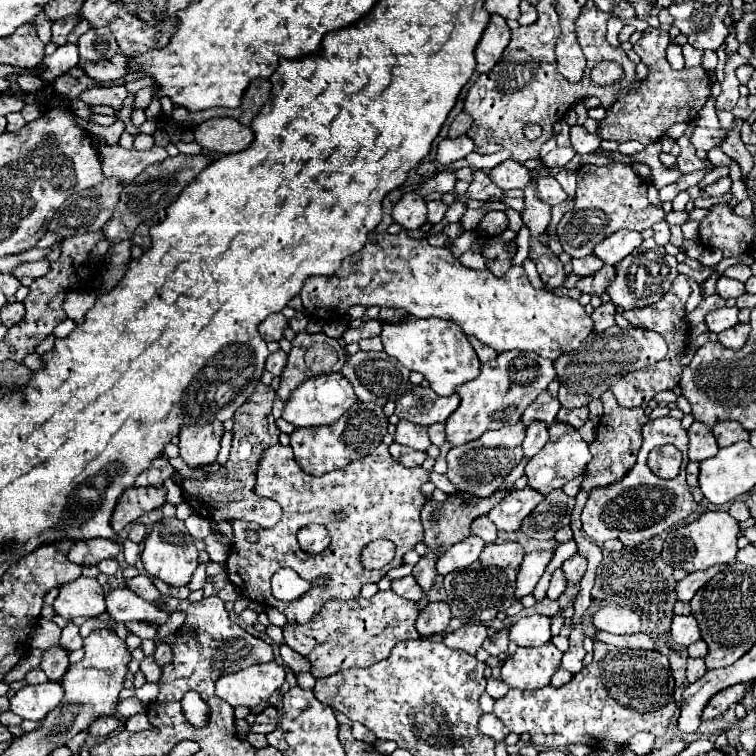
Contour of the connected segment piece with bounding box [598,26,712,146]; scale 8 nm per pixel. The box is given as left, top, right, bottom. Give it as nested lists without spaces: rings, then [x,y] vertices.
[[[646,28],[642,38],[634,44],[634,52],[640,56],[642,64],[648,66],[648,76],[640,84],[640,88],[620,100],[616,100],[610,108],[604,120],[598,122],[598,136],[606,140],[626,142],[626,140],[638,140],[644,146],[660,140],[672,124],[678,122],[692,122],[698,118],[698,112],[710,98],[710,78],[708,72],[698,68],[682,68],[674,70],[666,60],[666,48],[668,48],[668,32],[662,28]]]

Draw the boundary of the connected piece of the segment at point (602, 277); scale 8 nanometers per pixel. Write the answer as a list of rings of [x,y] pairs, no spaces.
[[[604,266],[602,270],[598,270],[596,274],[590,274],[590,276],[586,276],[586,278],[580,278],[578,282],[576,282],[576,288],[580,290],[580,292],[586,292],[586,294],[590,294],[590,296],[600,296],[604,290],[606,290],[606,286],[612,282],[612,278],[614,278],[616,274],[614,274],[614,268],[612,266]]]

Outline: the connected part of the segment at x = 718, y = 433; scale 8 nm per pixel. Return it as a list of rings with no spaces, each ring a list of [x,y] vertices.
[[[724,420],[724,422],[718,422],[714,426],[714,436],[718,440],[718,446],[720,448],[726,448],[734,442],[740,442],[740,440],[748,440],[750,438],[750,432],[744,430],[738,422],[732,422],[732,420]]]

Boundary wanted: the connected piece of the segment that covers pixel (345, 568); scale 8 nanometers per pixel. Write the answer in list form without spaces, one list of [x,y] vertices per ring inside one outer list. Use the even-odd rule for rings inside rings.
[[[380,444],[370,456],[350,462],[346,468],[324,474],[310,476],[300,470],[290,446],[272,446],[264,450],[258,468],[256,468],[256,488],[258,496],[274,498],[284,510],[284,516],[278,526],[266,530],[248,522],[234,522],[236,542],[226,560],[226,572],[230,582],[240,590],[242,596],[260,602],[264,606],[272,606],[282,612],[290,624],[308,622],[324,602],[332,598],[350,600],[360,594],[360,588],[368,582],[378,582],[388,570],[402,564],[402,556],[424,538],[420,510],[426,502],[426,494],[422,492],[422,484],[430,478],[430,472],[424,468],[404,468],[396,462],[386,444]],[[344,512],[344,522],[334,522],[334,514]],[[306,524],[324,524],[332,534],[332,544],[322,554],[306,554],[300,550],[296,534]],[[246,530],[254,530],[258,534],[256,542],[246,540]],[[378,538],[386,538],[394,542],[396,556],[390,564],[380,570],[368,570],[360,564],[362,550]],[[280,568],[294,568],[294,572],[314,582],[318,578],[332,578],[332,586],[312,586],[306,594],[292,602],[276,600],[270,592],[270,578]]]

